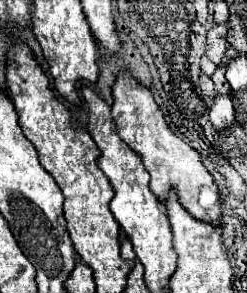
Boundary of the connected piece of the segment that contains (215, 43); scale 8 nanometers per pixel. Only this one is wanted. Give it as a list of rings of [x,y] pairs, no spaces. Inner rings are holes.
[[[215,24],[211,30],[209,30],[209,34],[207,34],[207,52],[205,52],[205,56],[213,62],[213,64],[217,64],[217,66],[221,66],[223,62],[223,54],[227,52],[227,40],[225,40],[225,36],[227,36],[227,26],[225,24]]]

